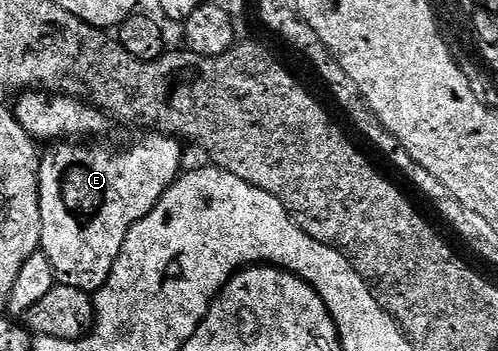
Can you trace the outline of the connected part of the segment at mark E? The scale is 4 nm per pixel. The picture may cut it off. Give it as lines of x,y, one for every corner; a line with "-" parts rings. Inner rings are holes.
149,133
146,134
149,135
145,139
145,143
137,143
134,145
134,147
129,147
126,149
126,151
117,151
112,155
111,152
108,151
105,147
81,147
85,145
78,145
76,142
73,141
61,141
58,142
56,145
50,146
53,147
50,149
49,152
44,152
44,154
41,155
41,172
39,173
39,213
41,214
41,245
39,250
44,253
44,255
47,257
47,261
51,261
51,269
53,270
53,277
54,280
60,286
63,287
74,287
75,289
79,289
80,291
88,291
90,293
96,293
100,291
101,287
106,283
107,280
109,280
109,274
111,273
111,269
115,265
115,261
119,257
119,253
123,249
123,241
127,237
127,233
131,230
133,226
135,226
136,223
139,222
143,217
147,217
147,213
151,213
151,209
154,205
157,204
157,202
161,199
161,194
166,191
166,189
169,188
169,186
178,179
178,177
182,174
183,166
181,167
181,147
182,144
178,142
176,138
172,135
162,135
160,133

